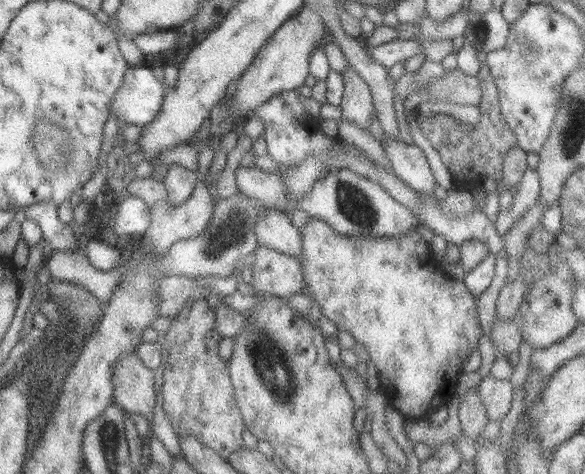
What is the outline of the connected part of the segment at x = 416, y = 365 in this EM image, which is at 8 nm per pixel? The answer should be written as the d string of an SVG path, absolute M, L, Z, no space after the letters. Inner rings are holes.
M309 218L305 226L299 228L299 237L301 237L301 255L299 255L299 267L302 274L302 281L307 286L310 299L313 299L319 305L320 315L326 317L349 333L355 340L355 343L363 345L369 355L369 362L378 373L378 389L384 393L388 405L398 411L403 417L423 418L428 417L433 411L437 410L443 403L447 403L455 391L457 391L457 381L462 373L461 367L467 355L477 350L478 338L481 336L481 327L477 322L477 312L475 300L477 296L471 294L462 282L450 280L442 272L441 265L435 261L430 247L419 237L416 227L407 233L395 235L395 237L350 237L335 233L323 221Z

